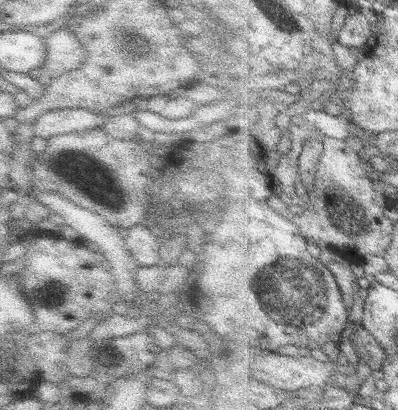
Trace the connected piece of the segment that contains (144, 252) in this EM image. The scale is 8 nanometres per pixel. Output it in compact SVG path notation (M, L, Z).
M144 224L134 226L123 232L128 249L136 256L140 267L154 266L160 262L160 244L162 240L156 238L159 232L150 232Z

